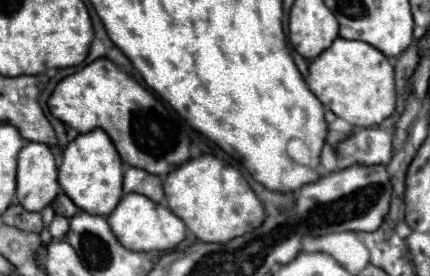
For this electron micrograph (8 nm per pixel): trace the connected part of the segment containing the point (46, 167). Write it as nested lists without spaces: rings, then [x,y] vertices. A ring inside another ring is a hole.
[[[30,142],[18,154],[16,202],[28,212],[42,212],[58,194],[58,170],[46,144]]]

